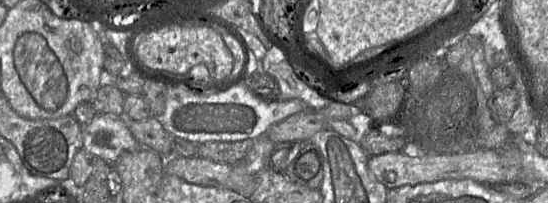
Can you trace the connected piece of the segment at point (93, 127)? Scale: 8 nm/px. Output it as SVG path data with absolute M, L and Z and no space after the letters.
M97 113L89 124L81 126L83 148L108 162L115 162L125 151L139 147L124 116Z

